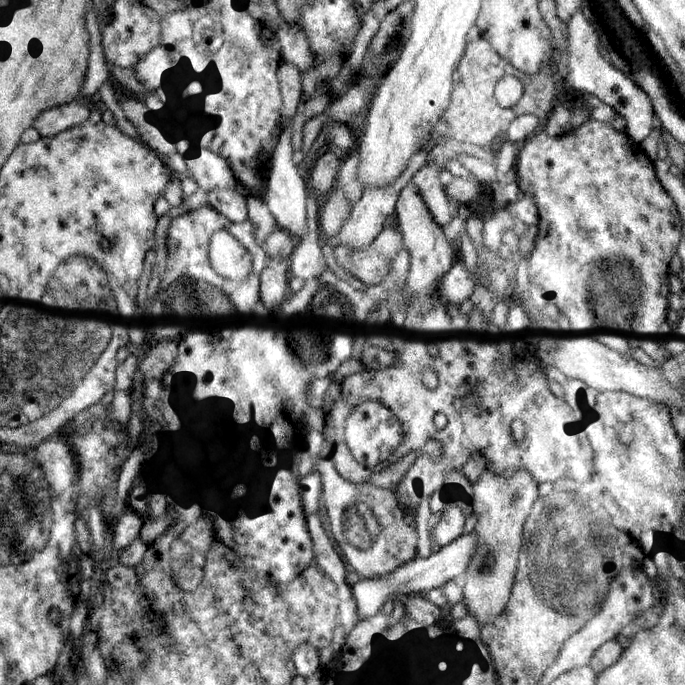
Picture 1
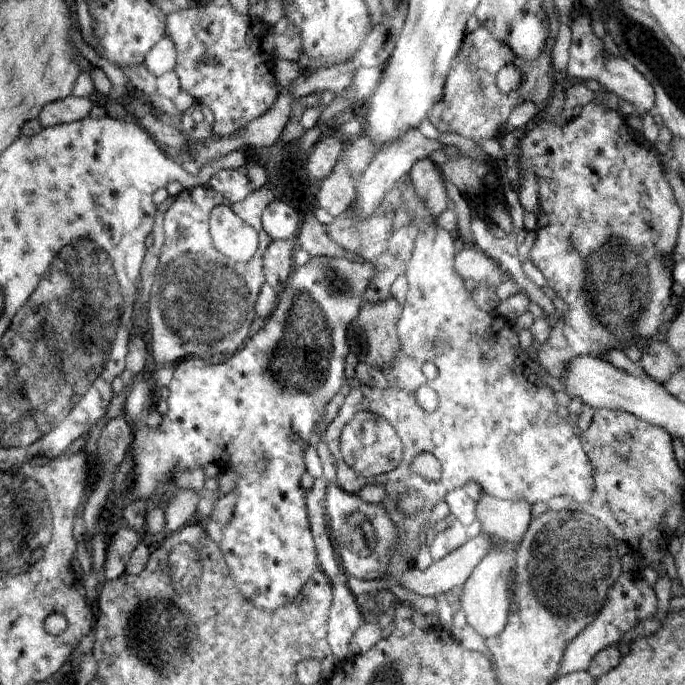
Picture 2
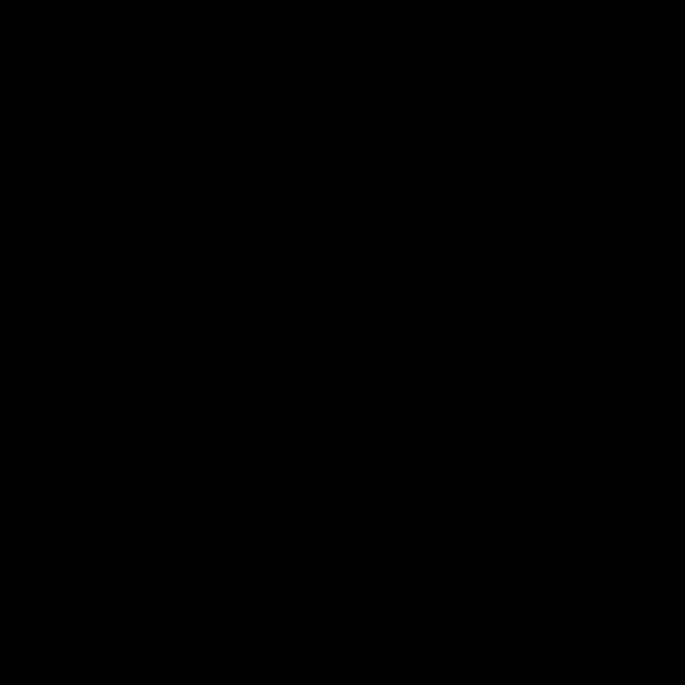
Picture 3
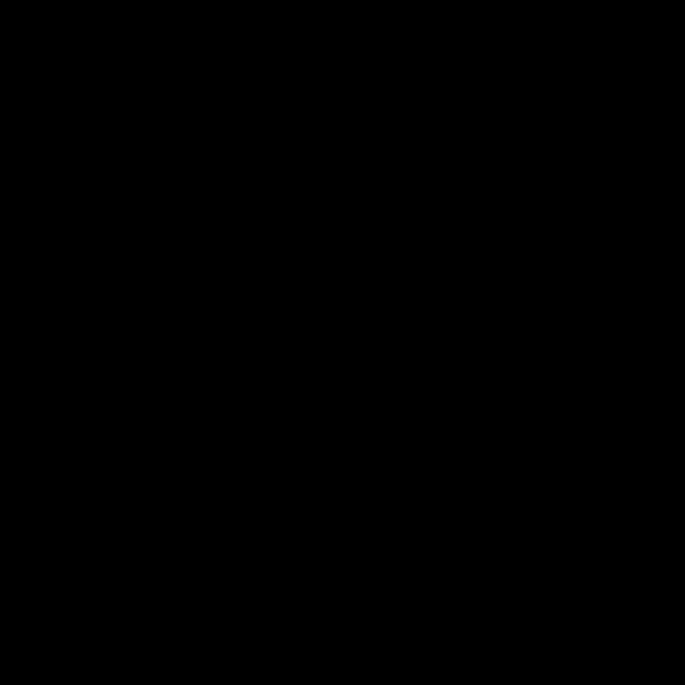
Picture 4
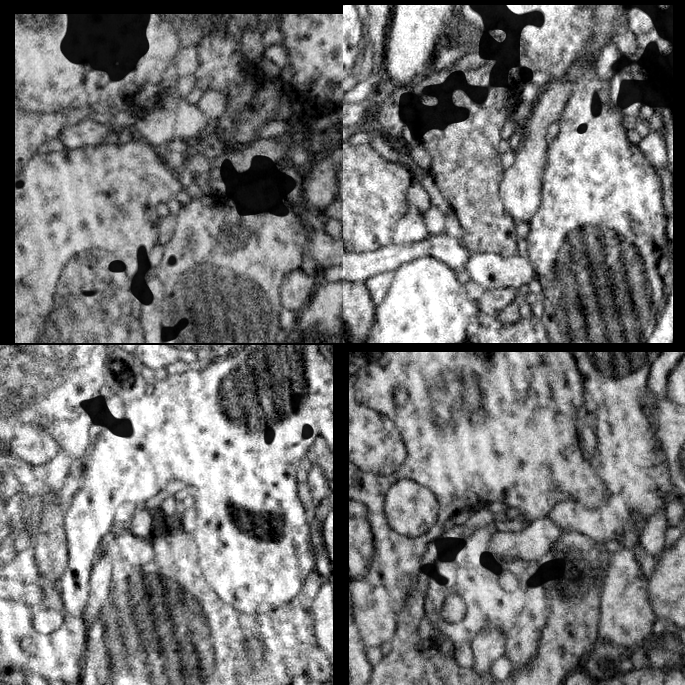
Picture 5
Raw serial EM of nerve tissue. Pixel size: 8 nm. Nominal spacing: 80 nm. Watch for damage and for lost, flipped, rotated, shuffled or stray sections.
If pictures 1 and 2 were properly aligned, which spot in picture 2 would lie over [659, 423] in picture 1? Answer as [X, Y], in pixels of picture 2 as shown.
[657, 441]

